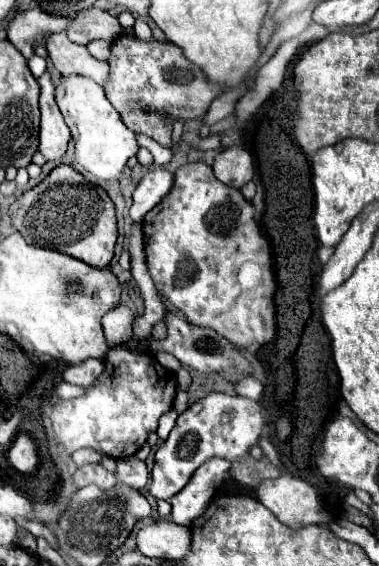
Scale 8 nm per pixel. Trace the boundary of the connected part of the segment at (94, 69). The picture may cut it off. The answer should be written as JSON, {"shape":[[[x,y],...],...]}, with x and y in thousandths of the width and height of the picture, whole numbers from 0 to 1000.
{"shape":[[[174,55],[137,58],[116,72],[121,72],[127,101],[137,104],[142,118],[164,133],[211,129],[211,133],[243,136],[264,150],[274,150],[274,143],[285,140],[285,115],[274,108],[259,108],[259,104],[237,101],[232,97],[232,87],[222,80],[190,76],[174,65]]]}

